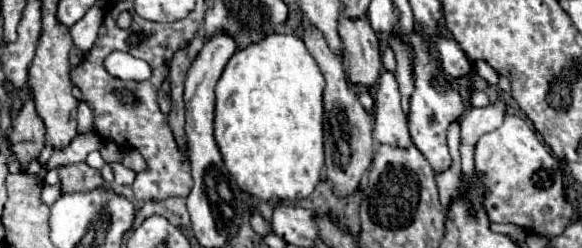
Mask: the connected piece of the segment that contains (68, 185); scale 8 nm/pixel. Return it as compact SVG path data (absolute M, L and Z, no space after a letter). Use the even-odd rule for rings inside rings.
M85 162L61 166L59 184L61 184L61 194L75 194L75 192L97 190L97 188L105 186L101 172L87 166Z

